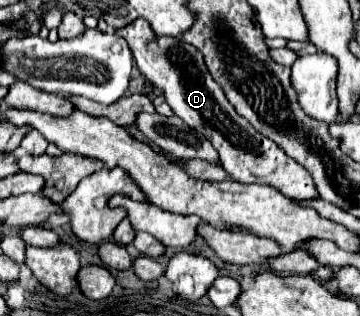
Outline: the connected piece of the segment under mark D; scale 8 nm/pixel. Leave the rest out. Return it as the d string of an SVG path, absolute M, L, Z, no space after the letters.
M142 18L130 22L130 26L124 26L122 30L116 30L116 34L128 40L140 72L164 92L174 114L212 142L220 156L220 164L234 180L242 184L268 184L294 200L320 198L310 172L298 166L296 160L286 156L270 138L256 132L246 118L234 112L234 106L226 100L222 88L218 88L218 82L214 82L210 76L198 48L192 44L182 44L180 38L154 36Z

